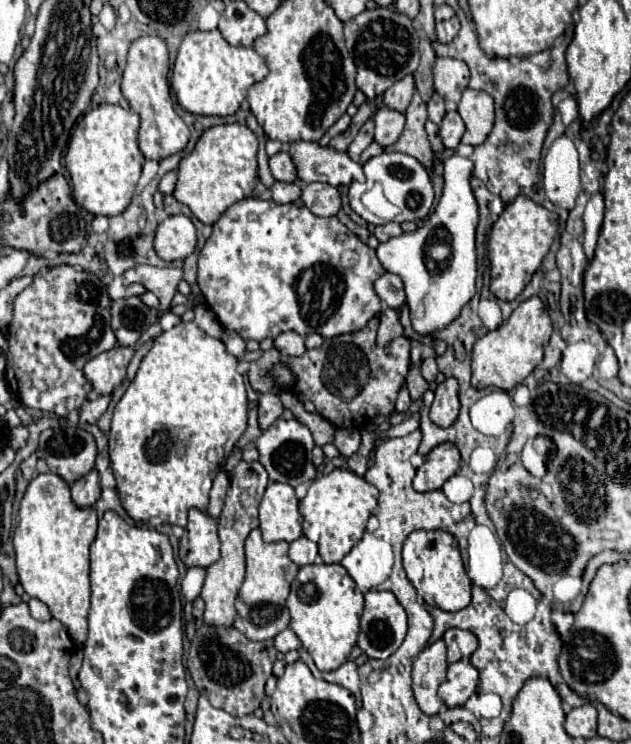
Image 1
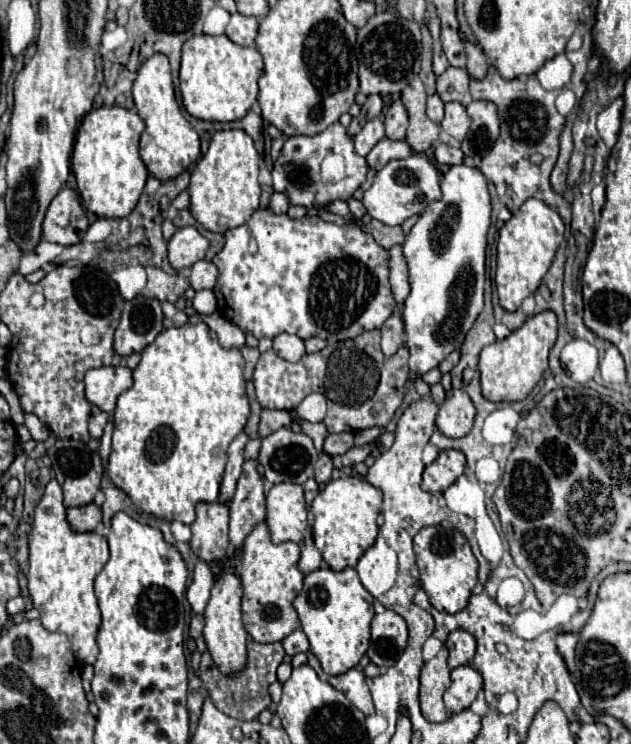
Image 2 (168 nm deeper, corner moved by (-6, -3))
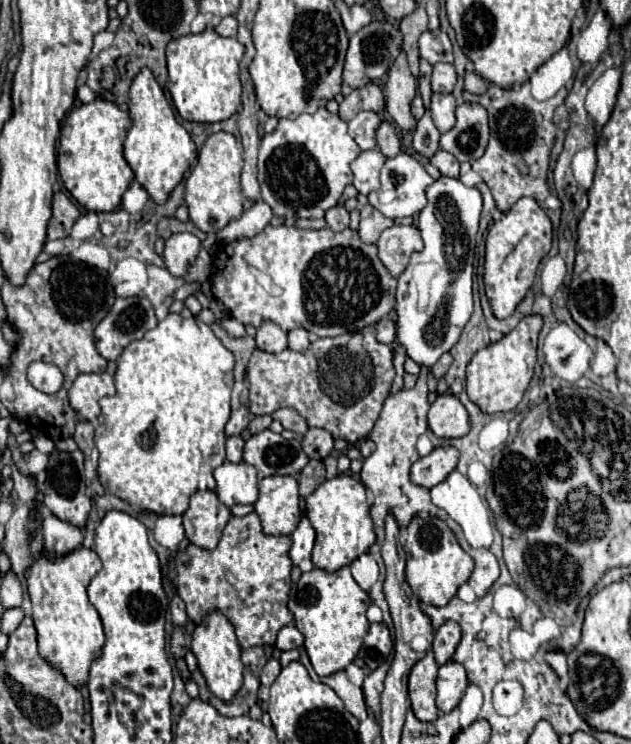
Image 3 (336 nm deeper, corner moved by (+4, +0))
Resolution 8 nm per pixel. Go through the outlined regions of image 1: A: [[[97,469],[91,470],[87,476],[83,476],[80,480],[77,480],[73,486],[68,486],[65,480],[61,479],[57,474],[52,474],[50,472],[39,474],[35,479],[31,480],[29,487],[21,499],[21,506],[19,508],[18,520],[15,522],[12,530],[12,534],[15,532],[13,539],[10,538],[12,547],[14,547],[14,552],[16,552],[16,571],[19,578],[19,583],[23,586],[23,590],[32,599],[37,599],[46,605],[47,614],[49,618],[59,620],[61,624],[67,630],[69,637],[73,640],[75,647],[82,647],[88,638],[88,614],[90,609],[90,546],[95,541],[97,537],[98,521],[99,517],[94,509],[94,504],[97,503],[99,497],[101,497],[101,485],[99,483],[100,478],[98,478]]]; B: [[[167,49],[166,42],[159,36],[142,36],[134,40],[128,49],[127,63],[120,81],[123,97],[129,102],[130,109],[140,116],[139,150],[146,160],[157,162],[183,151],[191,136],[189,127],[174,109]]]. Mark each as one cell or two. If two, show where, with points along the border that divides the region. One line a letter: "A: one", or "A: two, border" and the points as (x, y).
A: two, border (70, 487), (70, 499), (78, 507), (93, 507)
B: one

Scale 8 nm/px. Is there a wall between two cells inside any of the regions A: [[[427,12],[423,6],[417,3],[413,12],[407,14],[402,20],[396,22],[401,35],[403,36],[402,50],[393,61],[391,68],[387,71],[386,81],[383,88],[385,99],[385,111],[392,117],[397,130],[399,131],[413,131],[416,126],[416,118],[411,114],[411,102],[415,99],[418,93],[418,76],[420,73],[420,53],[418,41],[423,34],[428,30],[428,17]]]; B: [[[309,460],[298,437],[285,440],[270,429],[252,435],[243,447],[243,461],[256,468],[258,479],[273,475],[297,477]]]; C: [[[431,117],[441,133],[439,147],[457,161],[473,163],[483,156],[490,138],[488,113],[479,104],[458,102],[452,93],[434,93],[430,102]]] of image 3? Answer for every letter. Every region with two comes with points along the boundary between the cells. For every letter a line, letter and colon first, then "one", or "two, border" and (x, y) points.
A: two, border (402, 49), (407, 58), (409, 70), (417, 77)
B: one
C: two, border (459, 102), (455, 107), (454, 124), (441, 133)

